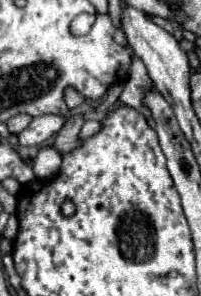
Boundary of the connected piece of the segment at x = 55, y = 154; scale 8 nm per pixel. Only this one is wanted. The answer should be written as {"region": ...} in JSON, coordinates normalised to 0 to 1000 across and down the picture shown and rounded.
{"region":[[[274,490],[214,497],[164,551],[164,578],[184,591],[184,605],[244,605],[284,584],[303,557],[303,517],[274,503]]]}

